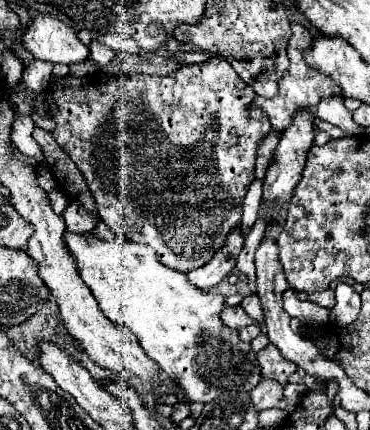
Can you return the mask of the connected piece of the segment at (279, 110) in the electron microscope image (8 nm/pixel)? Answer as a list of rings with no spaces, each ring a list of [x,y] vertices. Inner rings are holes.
[[[291,24],[293,36],[289,38],[289,46],[287,46],[287,56],[291,60],[287,76],[279,82],[279,94],[273,98],[261,98],[255,96],[255,104],[269,116],[271,128],[279,134],[283,132],[289,124],[293,124],[293,116],[301,110],[307,110],[311,114],[315,114],[317,104],[323,98],[331,98],[331,96],[341,96],[341,88],[337,88],[337,84],[333,80],[329,80],[327,76],[315,72],[309,68],[309,64],[305,62],[305,52],[311,48],[311,34],[307,28],[303,28],[301,24]]]

